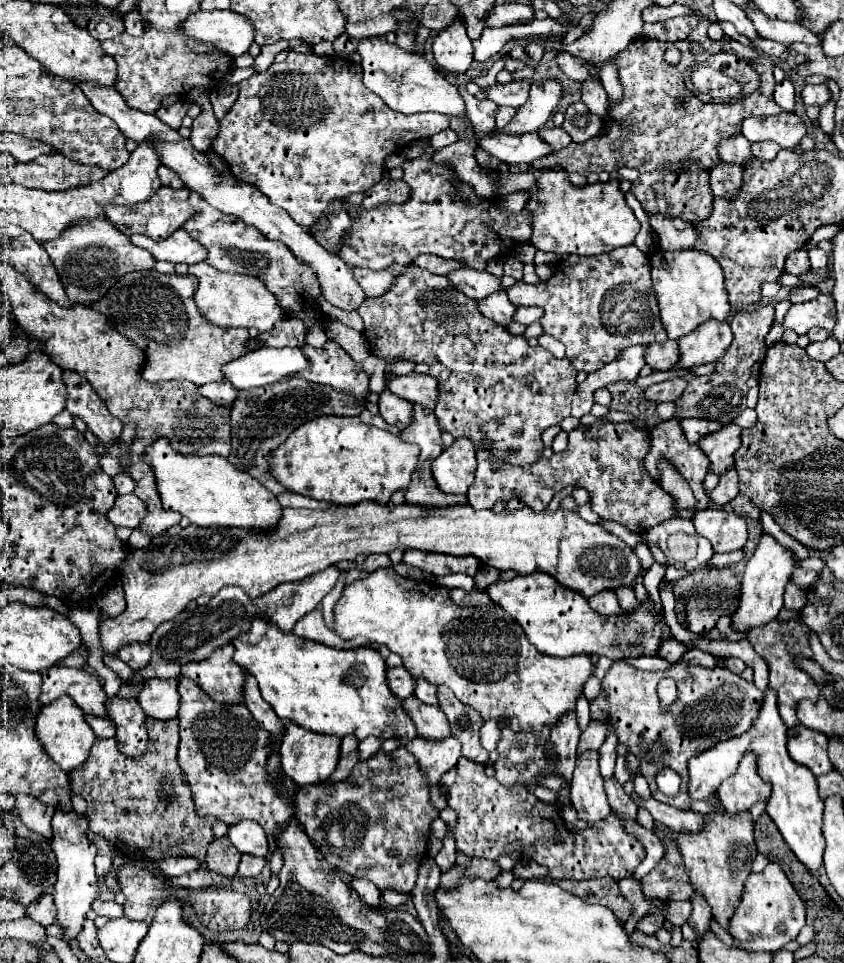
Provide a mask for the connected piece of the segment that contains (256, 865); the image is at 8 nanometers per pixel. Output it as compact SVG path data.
M243 854L241 862L239 862L239 876L243 876L243 878L255 878L255 876L261 874L263 866L265 866L265 858L255 858L255 856Z

